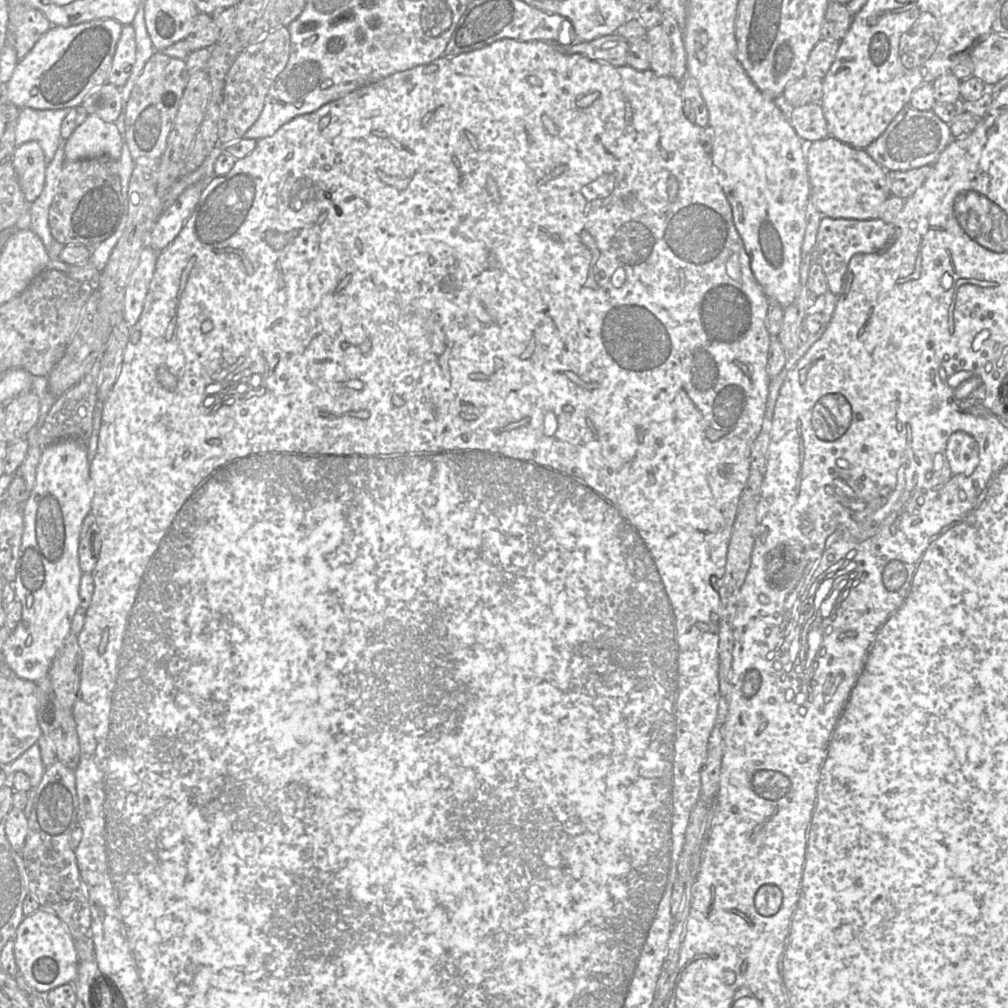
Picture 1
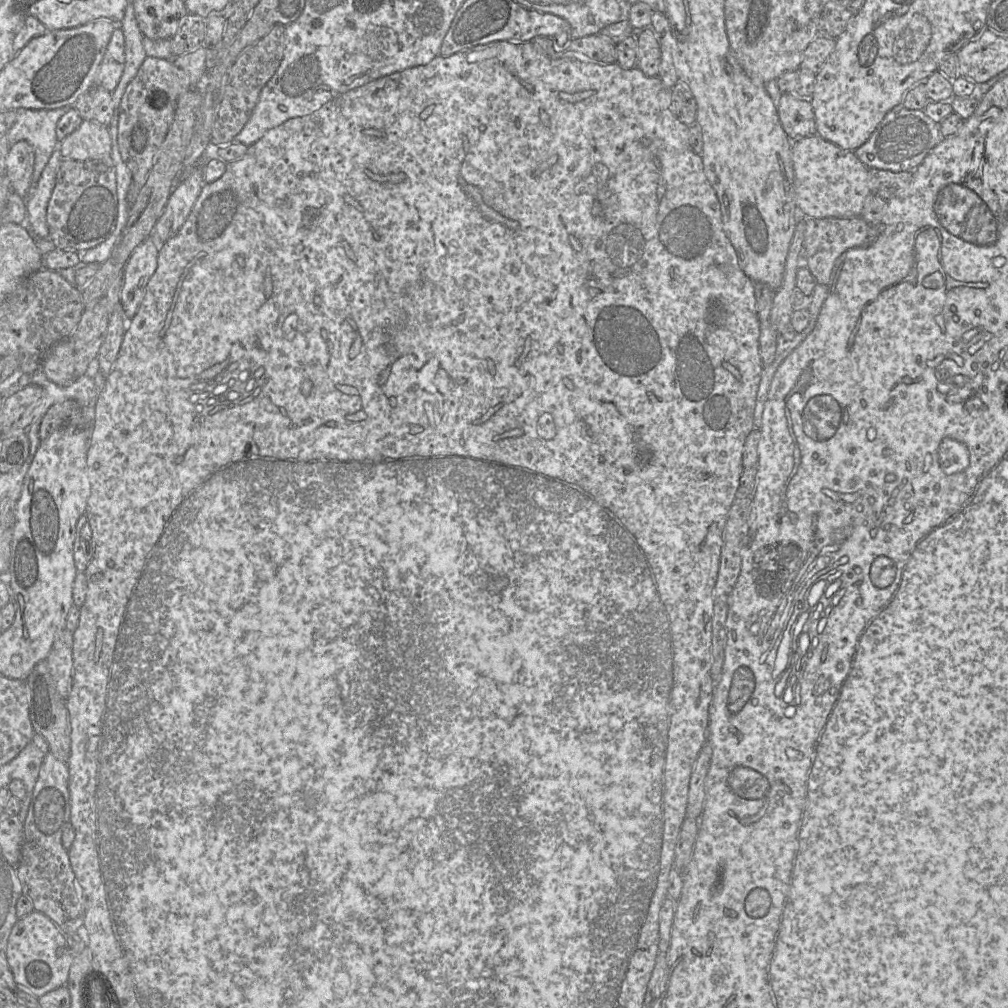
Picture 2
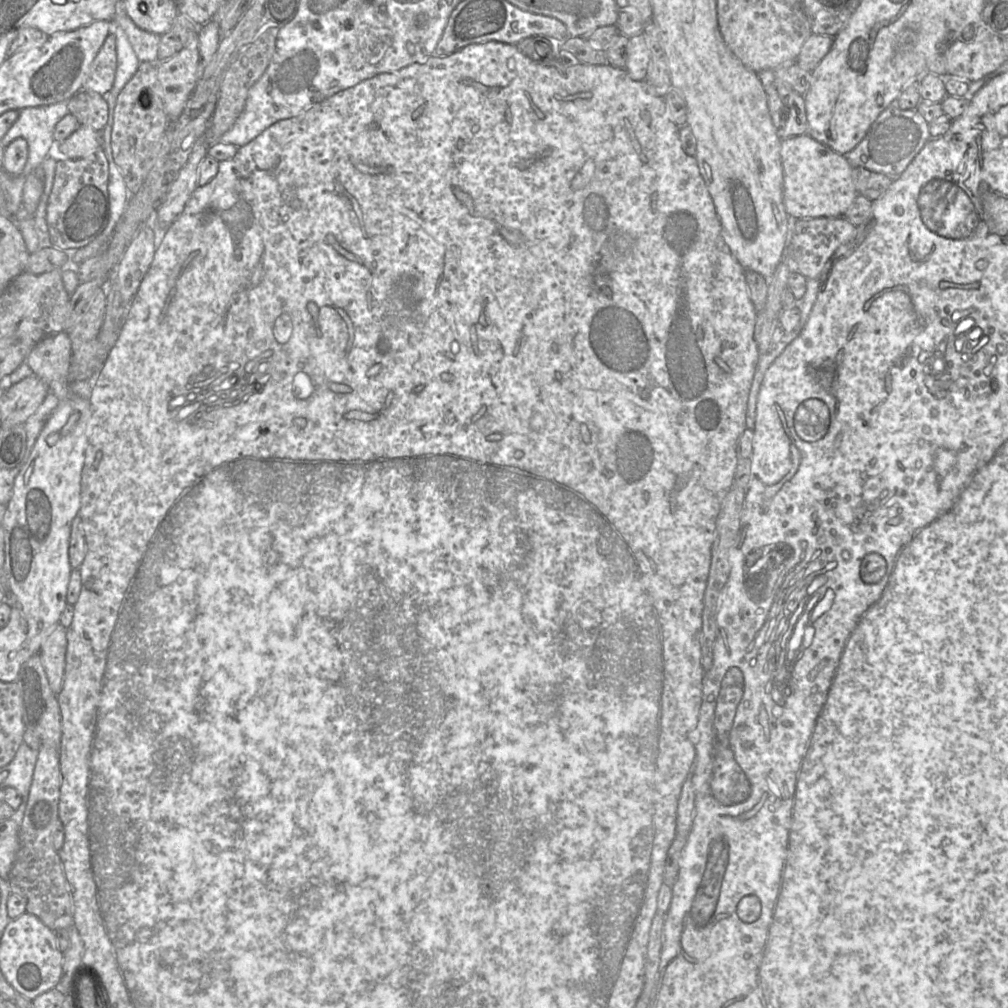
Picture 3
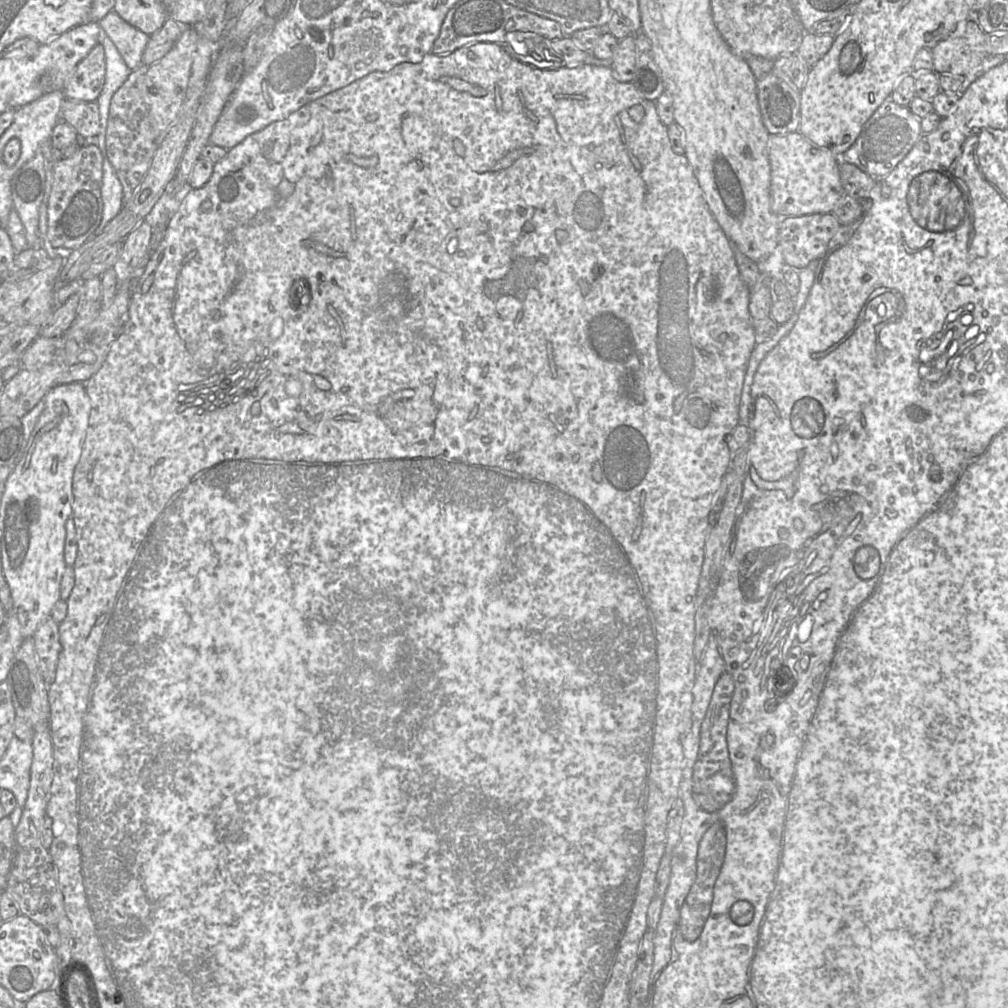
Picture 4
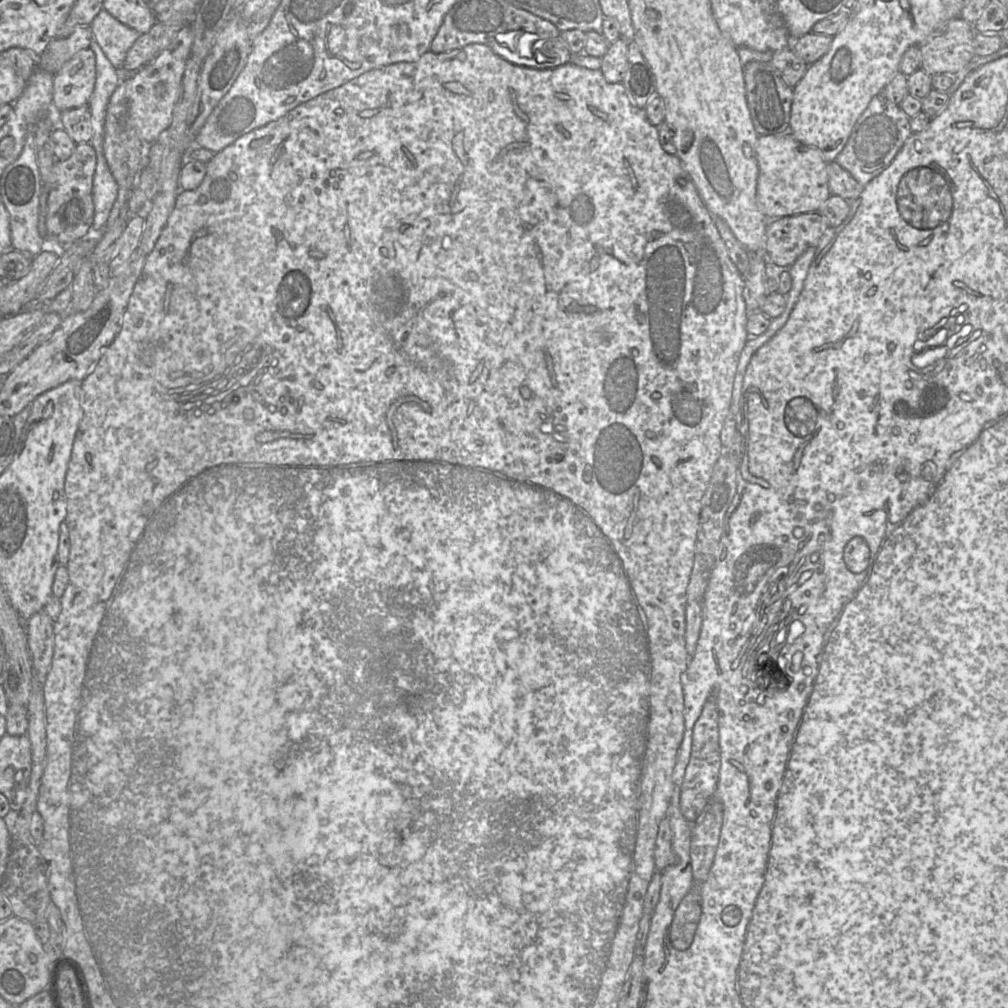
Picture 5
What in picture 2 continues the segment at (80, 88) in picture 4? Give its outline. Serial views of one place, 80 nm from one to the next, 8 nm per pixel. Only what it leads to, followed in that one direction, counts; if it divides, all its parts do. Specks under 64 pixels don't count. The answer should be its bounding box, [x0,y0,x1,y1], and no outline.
[95,28,125,92]

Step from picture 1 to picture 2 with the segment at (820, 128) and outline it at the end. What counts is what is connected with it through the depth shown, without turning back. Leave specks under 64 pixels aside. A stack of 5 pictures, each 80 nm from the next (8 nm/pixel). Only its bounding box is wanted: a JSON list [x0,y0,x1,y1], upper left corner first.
[776,93,817,138]

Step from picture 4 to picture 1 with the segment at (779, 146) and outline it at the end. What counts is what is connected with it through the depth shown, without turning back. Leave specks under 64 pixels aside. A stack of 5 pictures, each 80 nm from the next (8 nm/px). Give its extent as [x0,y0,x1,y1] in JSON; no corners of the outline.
[804,136,891,219]

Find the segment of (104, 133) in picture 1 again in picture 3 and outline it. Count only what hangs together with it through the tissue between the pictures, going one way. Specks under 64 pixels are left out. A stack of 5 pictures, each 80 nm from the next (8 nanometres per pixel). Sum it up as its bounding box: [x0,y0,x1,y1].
[59,125,102,160]

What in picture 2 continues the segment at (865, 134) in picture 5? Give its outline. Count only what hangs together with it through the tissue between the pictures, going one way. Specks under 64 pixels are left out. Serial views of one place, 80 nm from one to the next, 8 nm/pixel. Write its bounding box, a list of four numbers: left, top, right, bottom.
[853,104,943,171]

